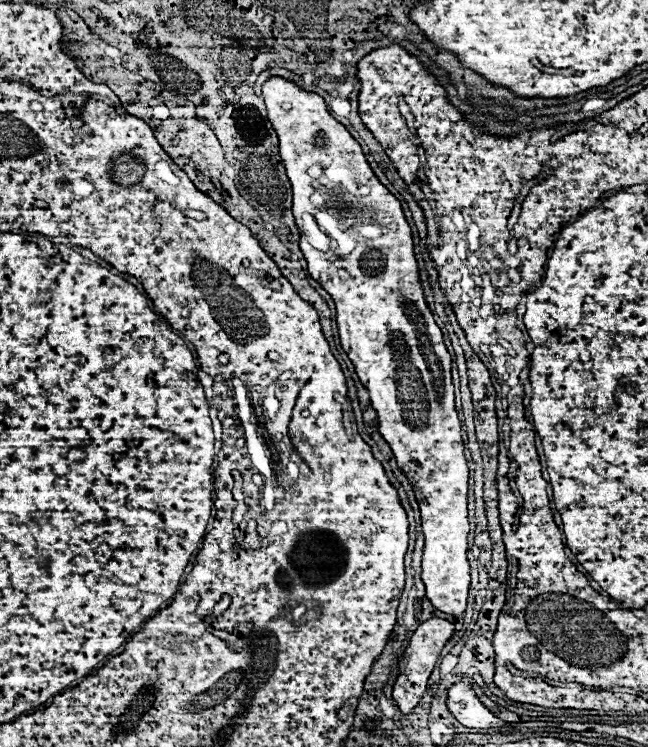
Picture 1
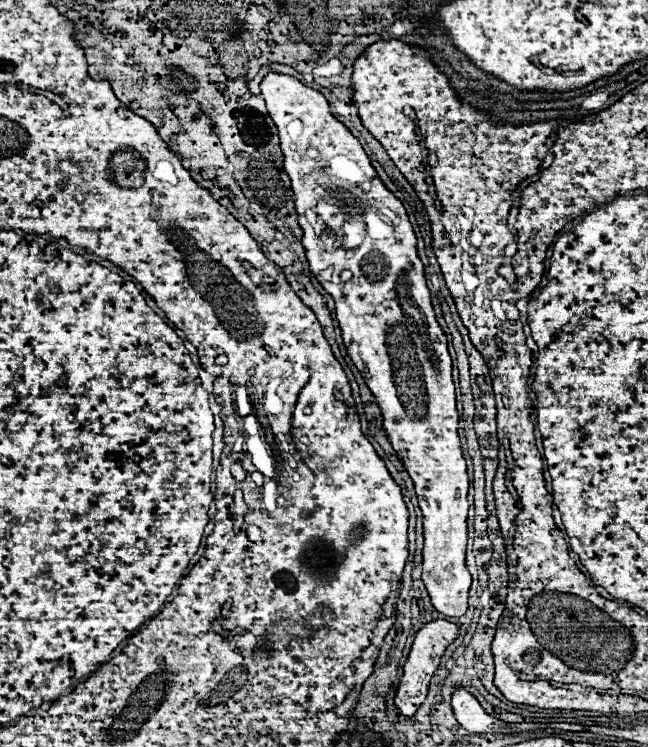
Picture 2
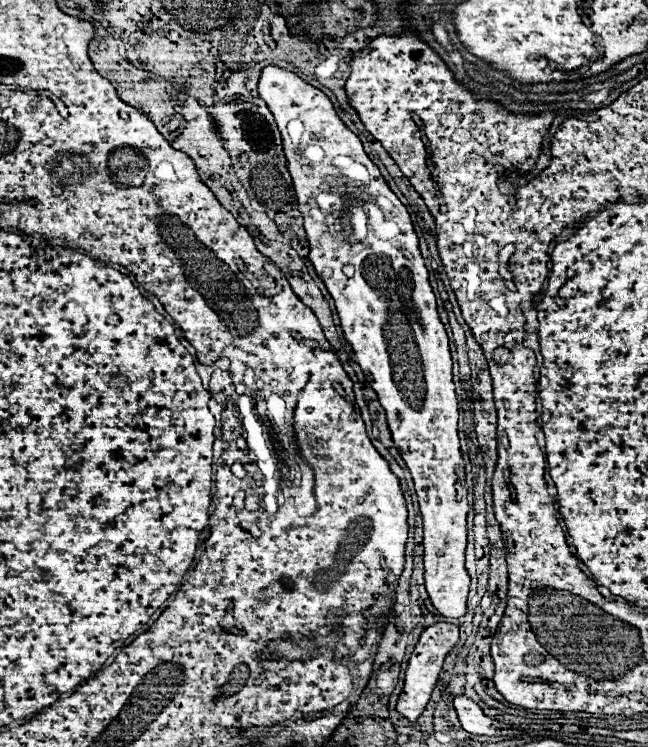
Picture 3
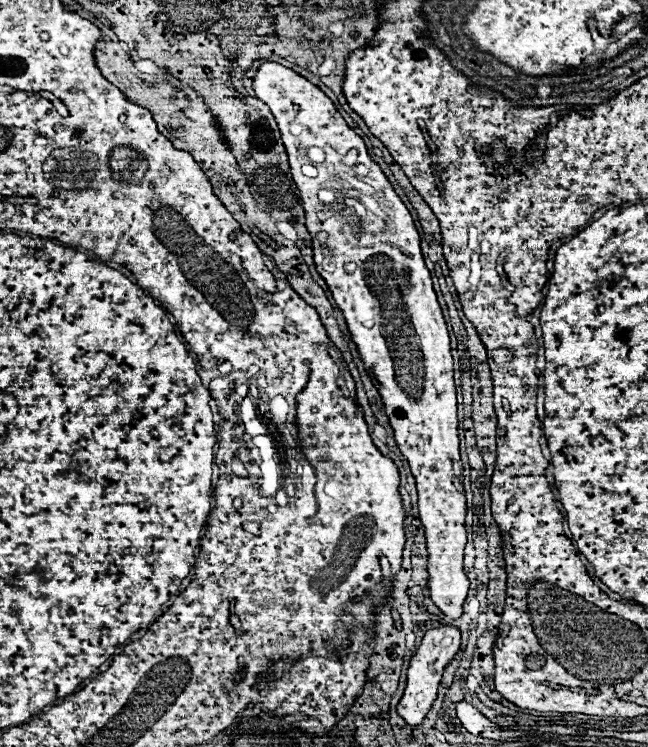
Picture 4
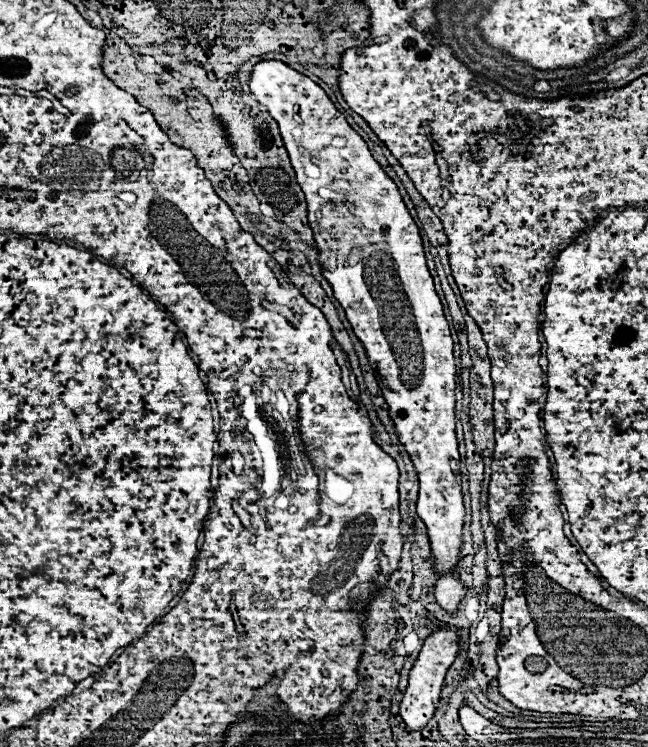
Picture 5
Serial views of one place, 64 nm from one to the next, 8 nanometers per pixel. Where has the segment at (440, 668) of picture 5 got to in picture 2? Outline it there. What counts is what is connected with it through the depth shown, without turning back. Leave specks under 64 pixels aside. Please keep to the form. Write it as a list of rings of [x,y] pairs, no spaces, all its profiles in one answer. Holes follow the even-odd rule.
[[[432,620],[428,624],[424,624],[418,632],[416,632],[416,638],[412,642],[412,650],[406,658],[406,664],[404,664],[404,674],[402,674],[402,680],[400,680],[400,686],[396,690],[396,706],[400,710],[400,714],[404,716],[414,716],[418,706],[424,702],[426,694],[428,694],[428,684],[440,664],[440,658],[446,650],[446,646],[456,638],[458,634],[458,626],[452,624],[452,622],[446,622],[446,620]]]

